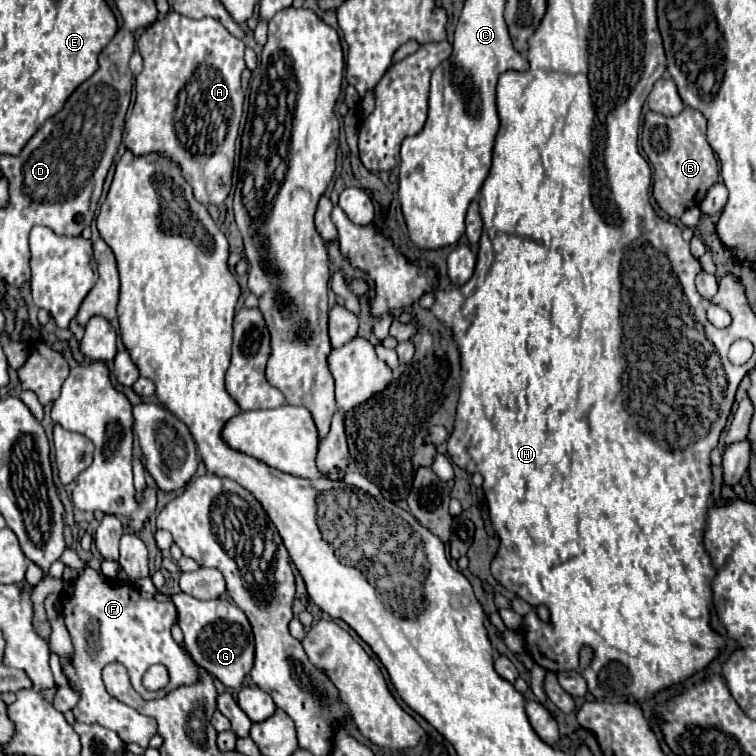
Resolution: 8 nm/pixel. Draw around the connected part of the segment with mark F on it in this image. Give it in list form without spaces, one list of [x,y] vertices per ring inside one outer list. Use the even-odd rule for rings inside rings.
[[[85,567],[85,571],[73,583],[73,593],[61,599],[61,615],[73,643],[73,655],[61,663],[61,669],[69,679],[69,685],[79,693],[79,703],[73,707],[75,719],[79,723],[97,723],[115,731],[125,743],[147,747],[151,737],[157,733],[157,721],[153,717],[141,715],[133,707],[109,695],[101,681],[101,671],[113,661],[123,663],[131,673],[135,691],[145,699],[157,699],[167,695],[173,687],[195,683],[195,663],[171,637],[171,625],[177,621],[177,609],[173,603],[143,599],[141,591],[137,591],[131,583],[103,579],[95,569]],[[157,663],[167,667],[169,685],[159,691],[147,691],[141,683],[141,677],[147,667]]]

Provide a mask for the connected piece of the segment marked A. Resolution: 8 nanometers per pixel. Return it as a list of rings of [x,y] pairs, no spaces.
[[[175,11],[157,19],[143,31],[137,41],[143,57],[143,71],[135,79],[135,105],[131,117],[125,123],[125,145],[135,155],[147,155],[149,151],[161,151],[171,159],[177,159],[187,183],[191,183],[195,199],[203,205],[221,205],[231,191],[231,173],[235,157],[235,139],[243,113],[243,89],[241,73],[245,69],[243,53],[245,45],[233,37],[217,19],[189,19]]]

